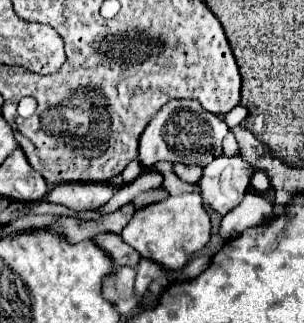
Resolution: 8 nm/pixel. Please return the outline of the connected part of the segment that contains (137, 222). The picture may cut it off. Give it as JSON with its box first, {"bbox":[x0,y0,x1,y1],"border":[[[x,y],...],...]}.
{"bbox":[121,193,211,271],"border":[[[183,193],[177,197],[169,197],[163,203],[147,205],[135,211],[131,221],[121,231],[123,243],[133,247],[139,257],[157,263],[165,271],[181,269],[193,253],[201,251],[209,243],[209,237],[211,223],[207,211],[203,209],[199,193]]]}

